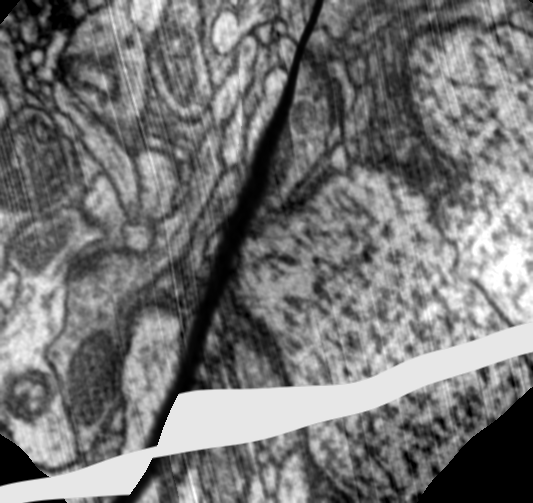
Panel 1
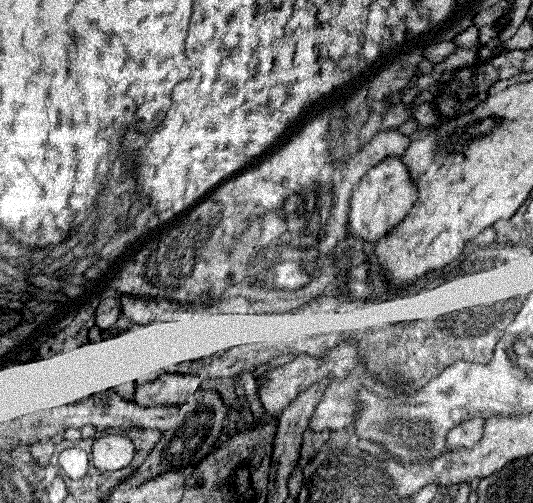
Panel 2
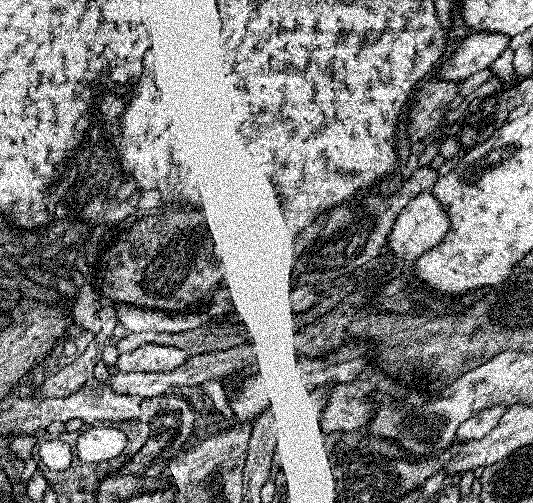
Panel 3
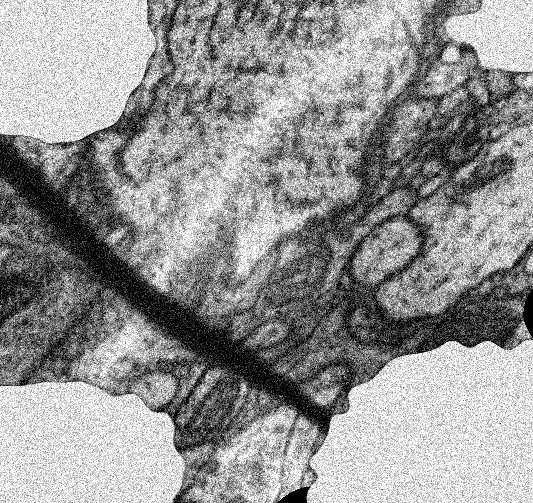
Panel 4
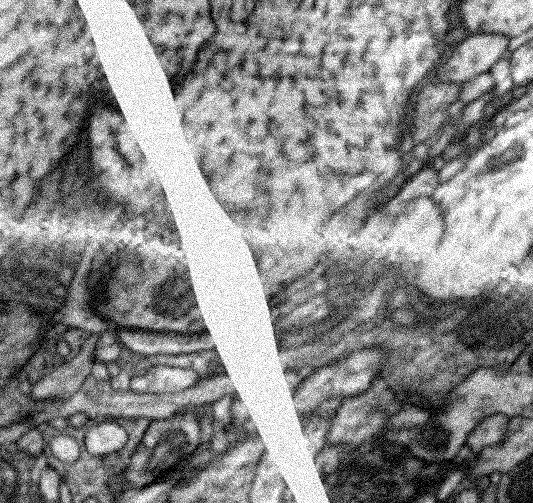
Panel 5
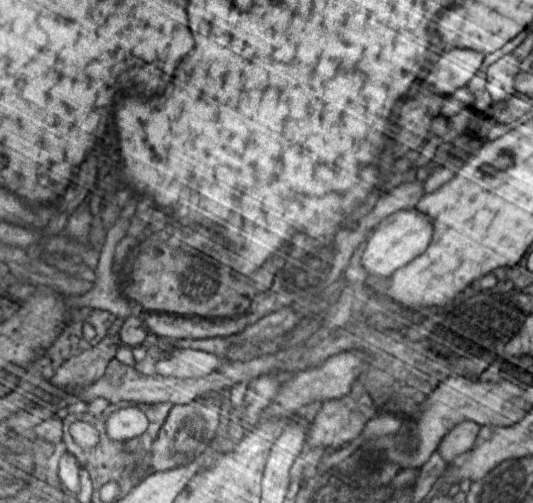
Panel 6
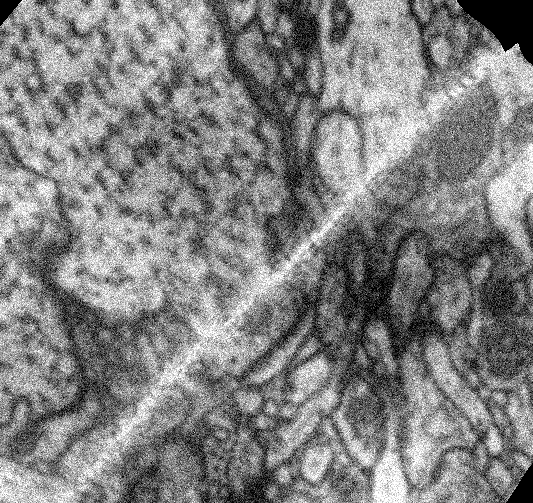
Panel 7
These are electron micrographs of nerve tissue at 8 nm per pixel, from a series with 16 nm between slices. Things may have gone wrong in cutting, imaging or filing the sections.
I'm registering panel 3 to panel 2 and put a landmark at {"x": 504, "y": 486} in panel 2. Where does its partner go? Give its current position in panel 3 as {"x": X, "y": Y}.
{"x": 507, "y": 476}

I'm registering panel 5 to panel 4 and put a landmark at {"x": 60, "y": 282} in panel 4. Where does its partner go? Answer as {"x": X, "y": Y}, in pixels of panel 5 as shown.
{"x": 17, "y": 316}

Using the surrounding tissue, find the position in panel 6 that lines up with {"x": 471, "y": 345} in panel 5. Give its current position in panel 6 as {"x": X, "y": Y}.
{"x": 442, "y": 353}

